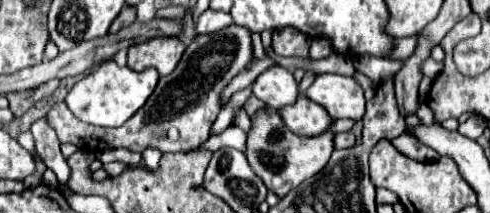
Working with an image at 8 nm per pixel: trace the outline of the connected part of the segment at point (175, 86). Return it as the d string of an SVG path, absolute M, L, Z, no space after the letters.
M233 24L233 28L225 28L225 32L195 36L177 68L169 76L159 78L149 102L123 126L97 128L81 124L69 112L65 102L53 104L47 114L47 122L57 132L59 142L71 142L93 152L101 152L105 148L127 148L131 152L141 152L147 146L153 146L161 152L191 152L209 140L211 126L219 114L221 90L247 66L251 58L251 32L245 32L241 26Z

